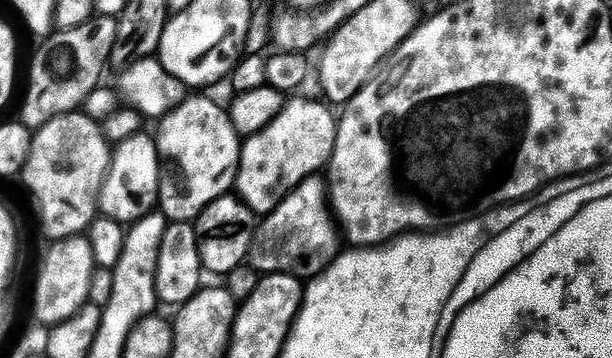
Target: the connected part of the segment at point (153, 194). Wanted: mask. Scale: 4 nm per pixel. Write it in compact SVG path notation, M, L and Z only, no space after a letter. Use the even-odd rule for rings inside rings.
M132 133L114 147L111 155L111 169L99 193L99 210L102 217L111 218L120 224L134 224L156 209L159 201L159 179L161 159L154 137Z

